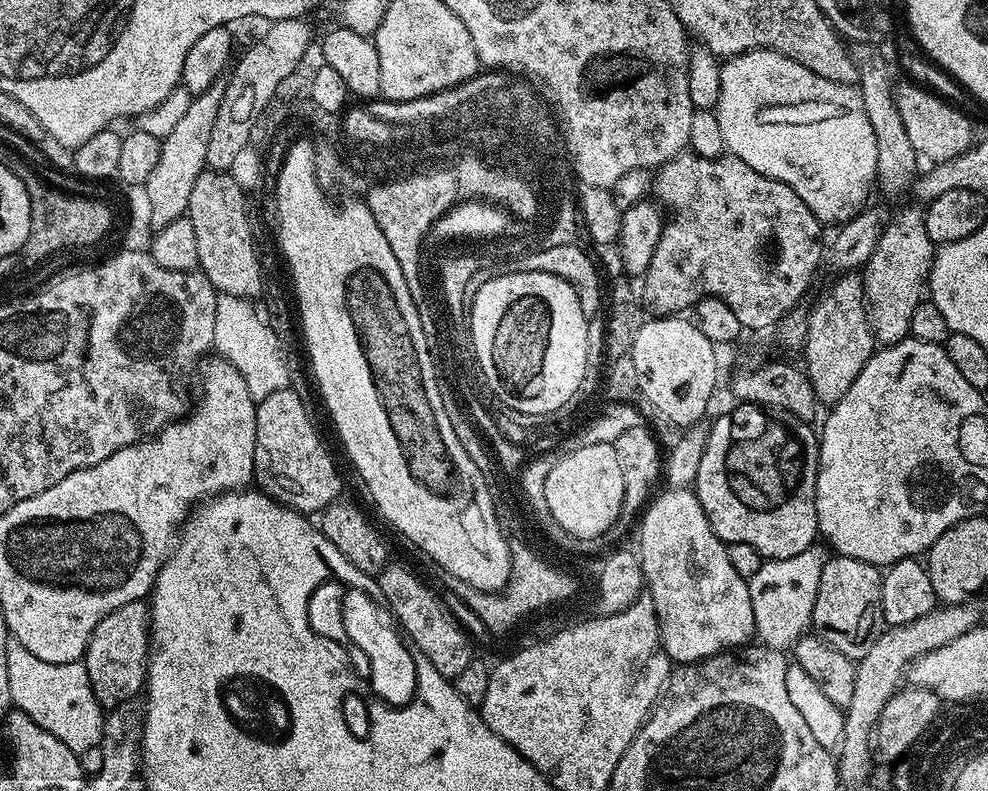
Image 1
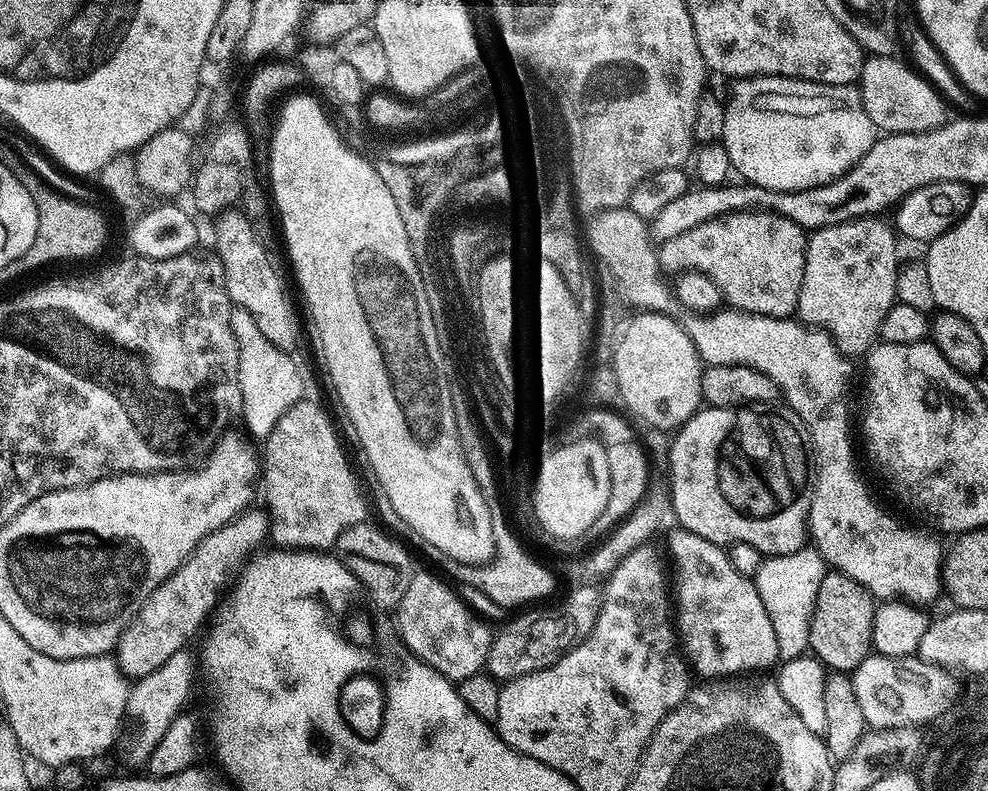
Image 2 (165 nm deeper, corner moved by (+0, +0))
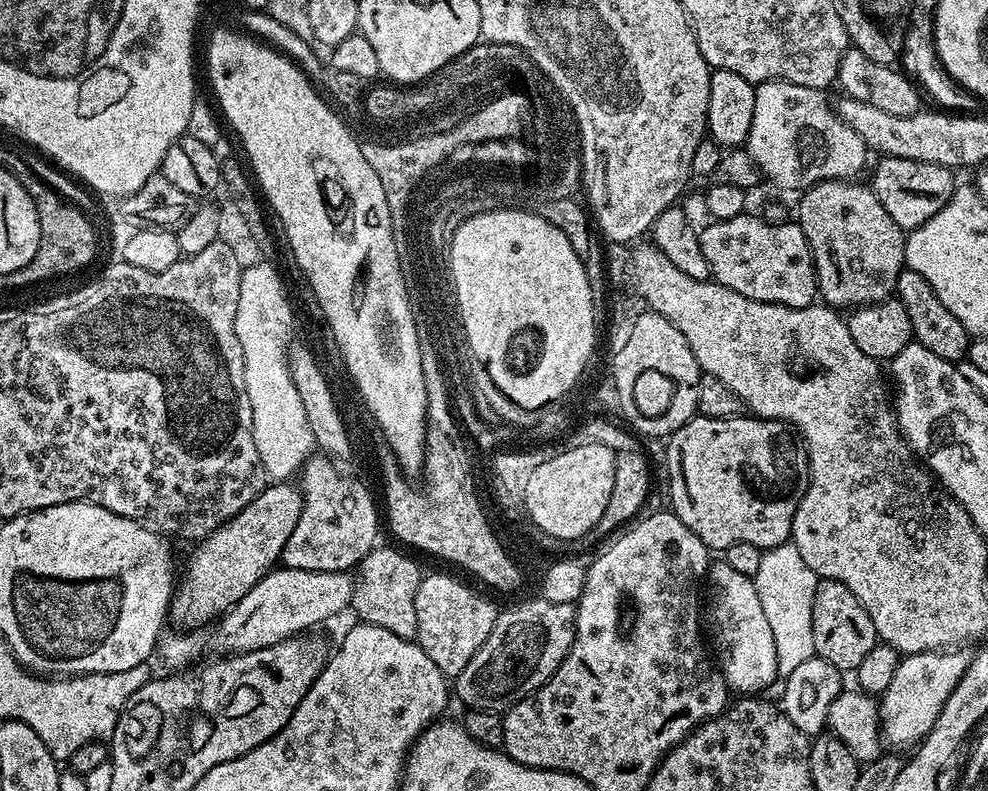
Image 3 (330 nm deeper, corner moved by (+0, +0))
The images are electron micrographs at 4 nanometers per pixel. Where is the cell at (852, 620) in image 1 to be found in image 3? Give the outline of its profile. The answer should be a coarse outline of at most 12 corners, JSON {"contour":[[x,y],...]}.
{"contour":[[817,583],[816,656],[844,674],[878,645],[862,602]]}

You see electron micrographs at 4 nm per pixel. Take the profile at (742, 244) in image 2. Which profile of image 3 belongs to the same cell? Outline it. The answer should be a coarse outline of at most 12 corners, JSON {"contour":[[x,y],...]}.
{"contour":[[759,215],[699,229],[715,283],[751,300],[817,299],[799,223]]}

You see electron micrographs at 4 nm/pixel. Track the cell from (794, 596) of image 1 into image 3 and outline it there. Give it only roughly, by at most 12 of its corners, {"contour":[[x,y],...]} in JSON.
{"contour":[[789,542],[754,579],[785,677],[816,656],[818,578]]}

